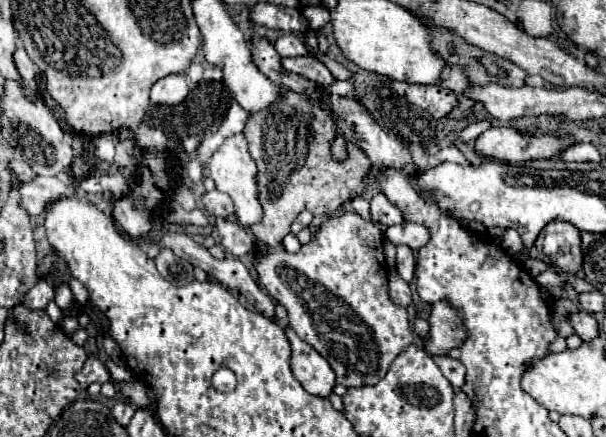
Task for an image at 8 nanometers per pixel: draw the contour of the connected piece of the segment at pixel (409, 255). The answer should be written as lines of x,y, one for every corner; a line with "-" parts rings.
399,245
397,247
397,273
401,275
403,281
411,283
413,275
415,275
415,255
409,247

